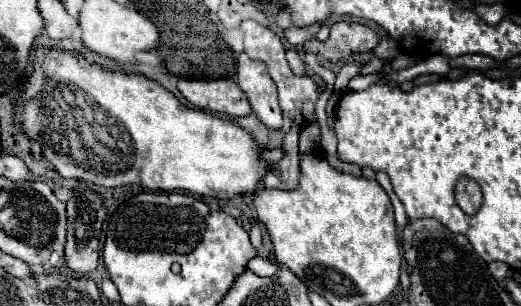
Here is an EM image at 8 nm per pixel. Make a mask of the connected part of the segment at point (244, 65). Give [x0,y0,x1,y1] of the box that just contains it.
[237,53,283,129]

